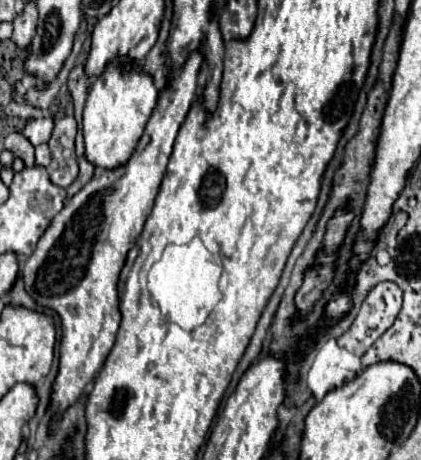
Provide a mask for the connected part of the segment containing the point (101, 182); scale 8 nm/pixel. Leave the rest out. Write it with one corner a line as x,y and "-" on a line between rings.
194,50
182,64
180,74
166,80
156,110
128,162
114,170
96,170
94,178
74,198
66,200
62,212
54,216
34,254
24,264
26,292
38,304
54,308
62,318
60,370
52,386
56,414
86,390
114,346
122,320
118,296
120,272
152,212
174,138
196,96
202,60
202,50

